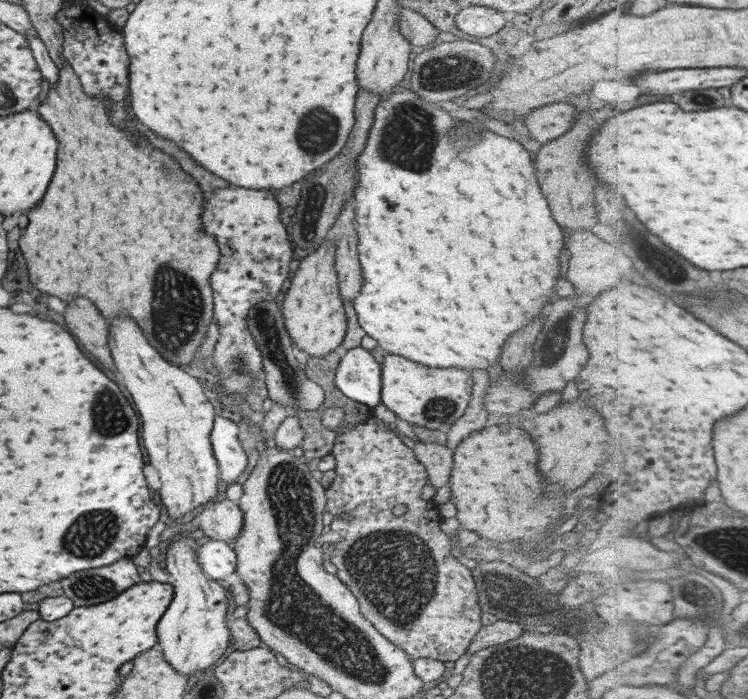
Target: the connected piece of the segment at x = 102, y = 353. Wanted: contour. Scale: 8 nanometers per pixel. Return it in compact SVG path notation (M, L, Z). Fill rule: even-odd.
M77 296L65 304L63 320L77 342L81 342L85 350L89 350L101 364L113 370L113 359L107 350L107 324L103 322L97 308L89 300Z

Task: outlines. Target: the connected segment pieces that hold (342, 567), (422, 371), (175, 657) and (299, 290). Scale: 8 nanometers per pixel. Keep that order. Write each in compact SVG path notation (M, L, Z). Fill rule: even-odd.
M340 407L327 408L320 416L321 427L337 434L330 450L335 460L335 477L324 489L325 511L335 515L335 520L330 522L329 532L335 532L335 536L341 538L327 546L328 549L331 548L331 564L335 564L337 570L335 576L355 596L361 606L359 612L373 629L406 652L413 661L418 658L439 662L455 661L480 630L482 612L477 603L477 590L470 570L451 556L451 538L444 530L439 529L440 517L437 509L429 500L420 499L419 490L427 482L425 469L397 435L387 429L375 427L375 422L379 419L374 415L347 428L338 428L342 418ZM395 504L403 504L407 510L400 516L394 516L391 508Z
M391 354L381 360L380 402L409 424L446 430L467 408L471 391L472 376L465 369L433 368Z
M177 533L163 544L163 547L166 547L165 571L171 580L173 598L169 606L167 606L167 610L159 618L159 622L155 626L155 633L157 644L161 648L161 654L175 672L178 672L178 674L199 675L213 664L216 664L228 652L229 628L225 622L225 613L232 605L230 600L227 599L227 591L215 583L215 580L209 579L199 569L196 554L197 542L187 537L187 534Z
M331 235L299 263L289 280L279 307L290 343L307 357L323 357L336 350L346 331L346 316L342 307L338 280L334 269L334 246Z

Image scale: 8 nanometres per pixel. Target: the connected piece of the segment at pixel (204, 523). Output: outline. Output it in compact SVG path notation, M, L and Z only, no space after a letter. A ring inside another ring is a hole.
M219 497L201 506L194 519L207 538L232 544L241 530L242 512L236 501Z

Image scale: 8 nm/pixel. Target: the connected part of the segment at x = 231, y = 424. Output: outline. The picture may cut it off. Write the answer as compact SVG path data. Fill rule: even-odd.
M215 415L209 442L216 458L221 484L235 482L239 474L247 468L247 457L237 439L239 423Z

